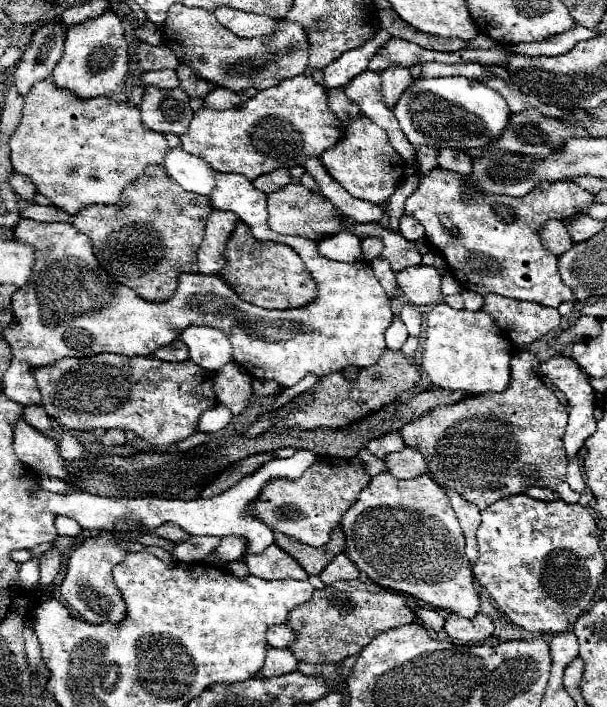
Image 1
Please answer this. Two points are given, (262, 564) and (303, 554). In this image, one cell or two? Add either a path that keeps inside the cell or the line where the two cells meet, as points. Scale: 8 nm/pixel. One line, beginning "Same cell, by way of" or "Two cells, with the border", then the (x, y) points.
Two cells, with the border (274, 544), (277, 544), (286, 554), (293, 557), (308, 573), (308, 576)

